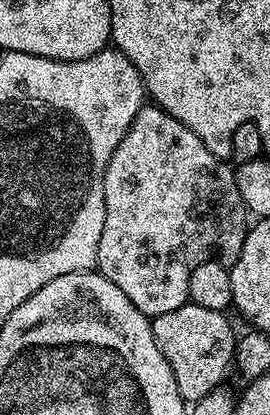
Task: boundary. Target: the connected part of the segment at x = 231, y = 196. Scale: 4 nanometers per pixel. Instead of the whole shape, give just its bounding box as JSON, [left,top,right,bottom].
[96,103,250,319]

